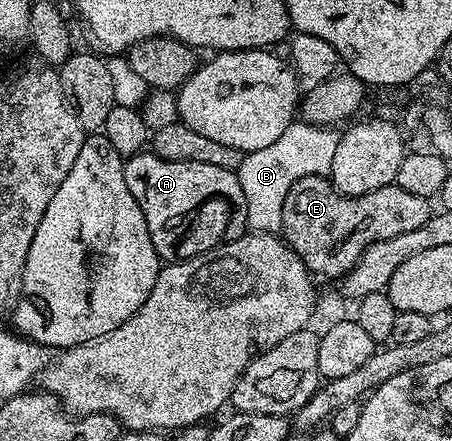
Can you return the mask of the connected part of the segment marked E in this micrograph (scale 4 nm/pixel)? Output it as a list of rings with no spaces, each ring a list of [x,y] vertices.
[[[308,176],[299,178],[299,182],[291,186],[287,200],[283,202],[280,235],[314,277],[340,278],[353,269],[355,262],[359,262],[367,246],[423,226],[431,215],[429,204],[426,197],[411,194],[396,182],[371,194],[345,196],[332,180],[323,176]]]

